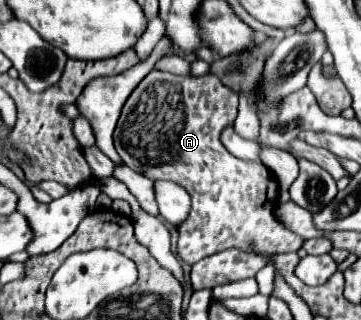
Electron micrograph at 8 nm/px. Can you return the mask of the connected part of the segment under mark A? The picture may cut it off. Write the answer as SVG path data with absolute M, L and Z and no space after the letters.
M152 70L132 90L132 96L128 96L114 130L114 146L120 148L120 154L132 154L132 168L136 172L148 176L150 180L176 182L178 186L186 188L186 192L192 196L190 218L178 228L180 232L178 258L186 264L196 264L198 260L228 248L238 248L242 252L254 252L254 254L296 252L298 248L302 248L304 242L298 234L284 228L274 216L278 184L270 174L270 170L260 162L236 160L220 144L220 132L222 128L226 128L236 120L236 112L238 112L236 92L224 86L214 74L206 74L200 78L184 78Z

